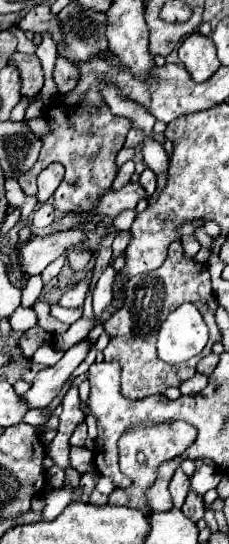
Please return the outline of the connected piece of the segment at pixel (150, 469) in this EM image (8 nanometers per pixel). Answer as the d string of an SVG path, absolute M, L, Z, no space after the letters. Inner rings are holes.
M185 422L155 424L151 428L141 428L141 426L129 428L119 440L119 464L121 464L121 472L125 472L125 476L129 476L133 480L133 484L129 488L115 490L113 496L109 496L109 504L113 504L113 506L133 506L133 508L139 508L139 510L151 514L151 510L145 506L145 490L153 484L157 466L163 460L181 456L185 452L185 448L191 446L195 436L197 436L197 430L191 424L185 424ZM137 454L143 454L147 460L141 464L137 460Z

